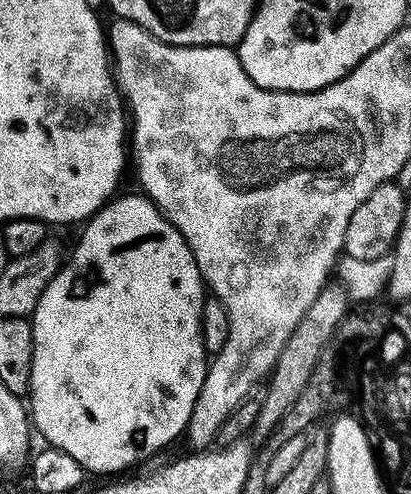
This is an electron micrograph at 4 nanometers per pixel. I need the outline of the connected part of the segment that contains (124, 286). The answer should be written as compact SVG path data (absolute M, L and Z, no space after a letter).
M143 193L128 194L125 198L116 196L107 204L100 207L91 218L83 223L82 229L84 231L80 234L80 239L76 242L76 247L72 250L72 255L67 255L66 261L61 265L60 270L54 276L54 280L50 280L50 284L46 288L46 292L42 292L42 296L38 300L38 308L30 316L32 323L32 331L34 332L34 356L32 357L32 385L30 387L30 422L33 427L45 439L43 440L49 446L56 446L62 452L67 452L69 456L74 456L74 460L78 460L78 464L82 464L85 472L92 470L96 474L112 474L108 476L116 476L119 470L124 470L127 466L132 466L135 462L140 462L143 458L151 456L155 450L160 450L163 446L168 446L176 437L183 435L188 429L188 421L191 418L191 413L194 410L195 401L198 400L199 389L202 388L204 377L207 376L208 367L210 363L210 355L204 348L204 333L202 332L202 316L204 315L204 300L206 297L206 287L204 285L204 274L202 267L196 263L194 256L190 252L190 248L186 244L186 240L181 234L172 226L172 223L164 217L164 213L152 203L151 198L145 196Z

